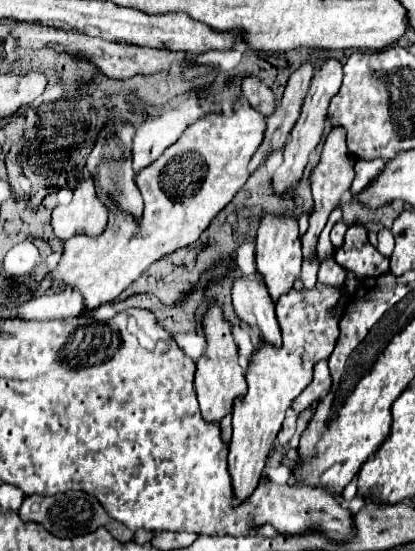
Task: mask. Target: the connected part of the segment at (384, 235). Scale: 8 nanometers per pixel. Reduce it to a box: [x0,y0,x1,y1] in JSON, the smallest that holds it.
[377,228,395,258]

